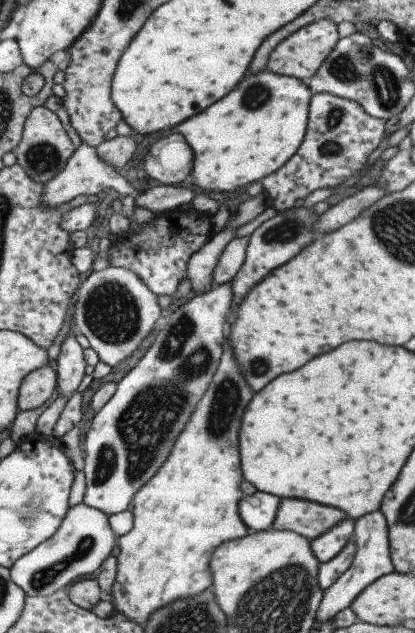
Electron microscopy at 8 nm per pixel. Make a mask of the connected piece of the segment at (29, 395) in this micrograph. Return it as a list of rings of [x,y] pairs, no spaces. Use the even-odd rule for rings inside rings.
[[[43,366],[32,371],[22,383],[18,406],[20,411],[43,408],[56,397],[58,391],[58,372],[53,367]]]

